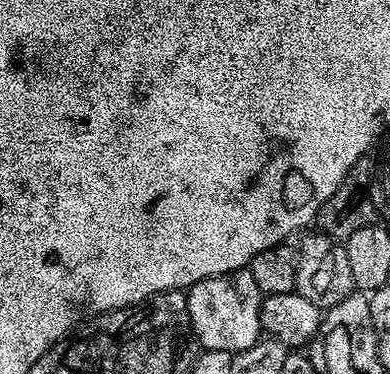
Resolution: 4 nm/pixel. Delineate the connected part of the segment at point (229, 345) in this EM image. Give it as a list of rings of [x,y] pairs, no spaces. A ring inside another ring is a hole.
[[[248,268],[211,276],[188,287],[185,296],[187,312],[191,316],[191,328],[198,347],[234,355],[254,346],[263,334],[259,320],[262,297],[259,284],[255,284],[255,276],[251,276]]]

